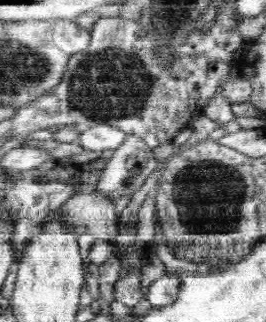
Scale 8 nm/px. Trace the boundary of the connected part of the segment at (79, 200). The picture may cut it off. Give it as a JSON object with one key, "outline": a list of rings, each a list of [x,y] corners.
{"outline":[[[78,193],[59,207],[61,220],[74,235],[91,233],[96,239],[119,240],[115,201],[99,193]]]}

